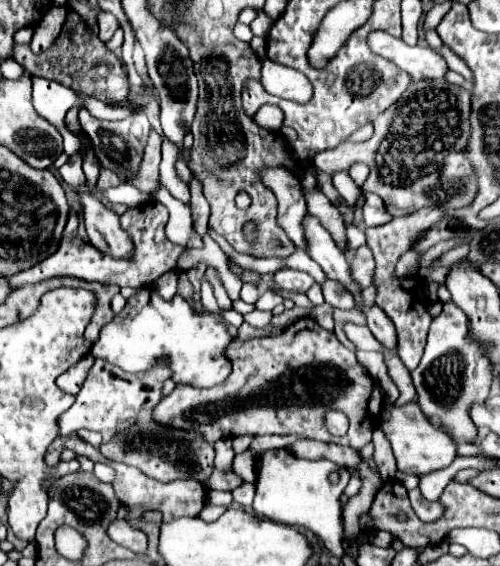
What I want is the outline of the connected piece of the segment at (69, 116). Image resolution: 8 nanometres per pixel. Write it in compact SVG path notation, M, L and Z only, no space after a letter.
M75 105L75 107L72 107L65 116L66 128L72 133L81 130L81 125L78 120L79 109L81 109L81 105Z

